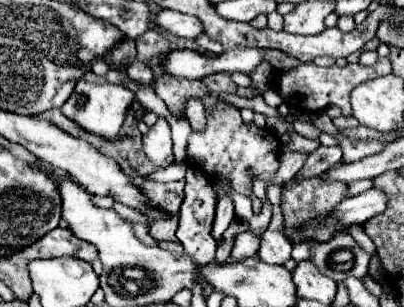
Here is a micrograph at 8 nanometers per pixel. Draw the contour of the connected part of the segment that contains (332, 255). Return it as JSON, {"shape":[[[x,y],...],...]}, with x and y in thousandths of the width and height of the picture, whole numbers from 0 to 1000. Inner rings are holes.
{"shape":[[[829,762],[819,788],[730,788],[720,840],[775,847],[804,899],[839,919],[864,899],[899,906],[918,834],[864,762]]]}

